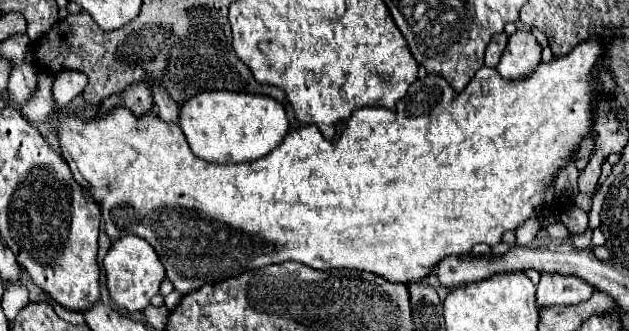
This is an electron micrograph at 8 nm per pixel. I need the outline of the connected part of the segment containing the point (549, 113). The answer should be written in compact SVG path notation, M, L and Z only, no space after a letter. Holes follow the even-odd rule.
M589 38L589 40L587 40L587 42L581 42L581 44L579 44L579 46L577 46L577 48L575 48L575 50L571 50L571 54L567 54L567 56L563 56L563 58L553 58L553 60L551 60L551 62L547 62L547 64L543 64L543 62L541 62L541 64L539 64L539 66L537 66L537 70L535 70L535 74L533 74L533 76L531 76L531 78L527 78L527 80L523 80L523 82L507 82L507 80L505 80L505 78L501 78L501 76L499 76L499 72L497 72L497 70L495 70L495 68L487 68L487 66L483 66L483 68L481 68L481 70L477 70L477 74L475 74L475 76L473 76L473 78L471 78L471 82L469 82L469 84L467 84L467 88L465 88L465 90L463 90L463 92L461 92L461 94L455 94L455 92L453 92L453 90L451 90L451 86L447 86L447 82L445 82L445 78L439 78L439 76L437 76L437 74L423 74L423 76L421 76L421 78L417 78L417 82L415 82L415 84L413 84L413 86L411 86L411 88L409 88L409 92L407 92L407 96L405 96L405 98L403 98L403 100L401 100L401 102L399 102L399 112L391 112L391 110L383 110L383 108L367 108L367 110L355 110L355 112L353 112L353 114L351 114L351 118L349 118L349 120L345 120L345 122L341 122L341 124L339 124L339 128L337 128L337 136L336 136L336 137L335 137L335 138L334 138L334 140L327 140L327 139L325 139L325 138L323 138L323 136L321 136L321 132L319 132L319 128L317 128L317 126L301 126L301 128L295 128L295 130L291 130L291 132L289 132L289 134L287 134L287 136L285 136L285 140L283 140L283 142L281 142L281 144L279 144L279 146L277 146L277 148L275 148L275 150L273 150L273 152L271 152L271 154L267 154L267 156L265 156L265 158L261 158L261 160L257 160L257 162L245 162L245 164L217 164L217 166L215 166L215 164L209 164L209 162L205 162L205 160L199 160L199 158L197 158L197 156L193 156L193 152L191 152L191 150L189 150L189 146L187 146L187 140L185 140L185 136L183 136L183 132L181 132L181 128L179 128L179 126L177 126L177 124L167 124L167 122L163 122L163 120L161 120L161 118L157 118L157 116L155 116L155 114L153 114L153 112L149 112L149 114L145 114L145 116L141 116L141 118L135 118L135 116L133 116L133 114L131 114L131 112L129 112L129 110L125 110L125 108L115 108L115 110L113 110L113 114L107 114L107 116L105 116L105 118L103 118L103 120L87 120L87 122L81 122L81 120L79 120L79 118L77 118L77 116L57 116L57 118L55 118L55 116L53 116L53 112L55 112L55 104L53 104L53 98L51 98L51 86L53 86L53 80L55 80L55 78L51 78L51 74L39 74L39 86L37 86L37 92L35 92L35 98L31 98L31 102L29 102L29 104L25 104L25 106L21 106L21 110L23 110L23 114L25 114L25 116L27 116L27 118L29 118L29 120L31 120L31 122L39 122L39 124L41 124L41 122L53 122L53 124L55 124L55 126L57 126L57 128L59 128L59 140L61 140L61 148L63 148L63 158L65 158L65 162L67 162L67 164L69 164L69 168L71 168L71 172L73 172L73 178L75 178L75 180L77 180L77 182L79 182L79 184L81 184L81 186L83 186L83 188L87 188L87 190L89 190L89 192L91 192L91 196L93 196L93 200L95 200L95 202L99 202L99 206L101 206L101 214L103 214L103 222L105 222L105 232L107 232L107 236L109 236L109 238L111 238L111 240L113 240L113 242L115 242L115 240L119 240L119 238L123 238L123 236L125 236L125 234L135 234L135 236L139 236L139 238L143 238L143 240L147 240L147 242L149 242L149 244L151 244L151 246L153 246L153 248L155 248L155 252L157 252L157 256L159 256L159 260L161 260L161 264L163 264L163 266L165 266L165 272L167 272L167 280L169 280L169 282L171 282L171 284L173 284L173 286L175 286L175 290L177 290L177 292L181 292L181 294L187 294L187 292L191 292L191 290L197 290L197 288L199 288L199 286L203 286L203 284L205 284L205 282L207 282L207 280L209 280L209 278L211 278L211 276L215 276L215 274L217 274L217 280L221 280L221 278L223 278L223 280L227 280L227 278L235 278L235 276L239 276L239 274L243 274L243 272L247 272L247 270L255 270L255 268L263 268L263 266L269 266L269 264L277 264L277 262L287 262L287 260L295 260L295 262L301 262L301 264L305 264L305 266L309 266L309 268L315 268L315 270L333 270L333 268L351 268L351 270L361 270L361 272L371 272L371 274L377 274L377 276L383 276L383 278L387 278L387 280L391 280L391 282L403 282L403 284L409 284L409 282L421 282L421 280L425 280L425 278L427 278L427 276L429 276L429 274L433 274L433 272L435 272L435 268L437 268L437 264L439 264L439 262L441 262L441 260L443 260L443 258L447 258L447 256L453 256L453 254L469 254L469 252L471 252L471 248L473 248L473 246L475 246L475 244L489 244L489 246L495 246L495 244L499 244L499 242L501 242L501 236L503 236L503 234L505 234L505 232L507 232L507 230L515 230L515 228L517 228L517 226L521 226L521 224L523 224L523 222L525 222L525 220L527 220L527 218L531 218L531 216L535 216L535 214L539 214L539 212L541 212L541 210L543 210L543 186L545 186L545 184L547 184L547 182L551 182L551 180L553 180L553 178L555 178L555 176L557 176L557 168L559 168L559 166L563 166L563 164L565 164L565 160L567 160L567 158L571 158L571 154L573 154L573 152L575 152L575 148L577 148L577 146L579 146L579 142L581 142L581 138L583 138L583 136L587 136L587 134L589 134L589 128L591 128L591 102L593 102L593 98L595 98L595 90L601 90L601 92L613 92L613 80L611 80L611 76L609 76L609 74L607 74L607 72L605 72L605 74L601 74L601 78L599 78L599 80L593 80L593 78L591 78L591 68L593 68L593 66L595 66L595 64L597 64L597 62L599 62L599 60L601 60L601 56L603 56L603 42L601 42L601 40L599 40L599 38ZM227 244L229 244L229 246L231 246L231 248L233 248L233 250L239 250L239 254L235 254L235 252L229 252L229 254L223 254L223 248L225 248L225 246L227 246ZM201 258L209 258L209 260L213 260L213 262L211 262L211 270L209 270L209 272L203 272L203 274L199 274L199 268L197 268L197 260L201 260Z

